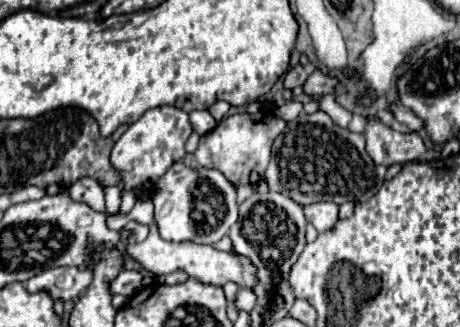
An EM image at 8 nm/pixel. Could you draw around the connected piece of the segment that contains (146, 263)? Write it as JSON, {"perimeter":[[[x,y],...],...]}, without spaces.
{"perimeter":[[[155,222],[150,224],[150,234],[142,244],[128,242],[126,254],[138,260],[148,272],[160,276],[160,274],[170,274],[174,270],[186,270],[190,278],[196,278],[200,282],[212,282],[212,284],[226,284],[228,280],[234,280],[242,288],[252,288],[254,286],[254,266],[240,256],[232,256],[230,252],[220,252],[214,250],[212,246],[202,246],[194,242],[166,242],[160,238],[158,226]]]}

